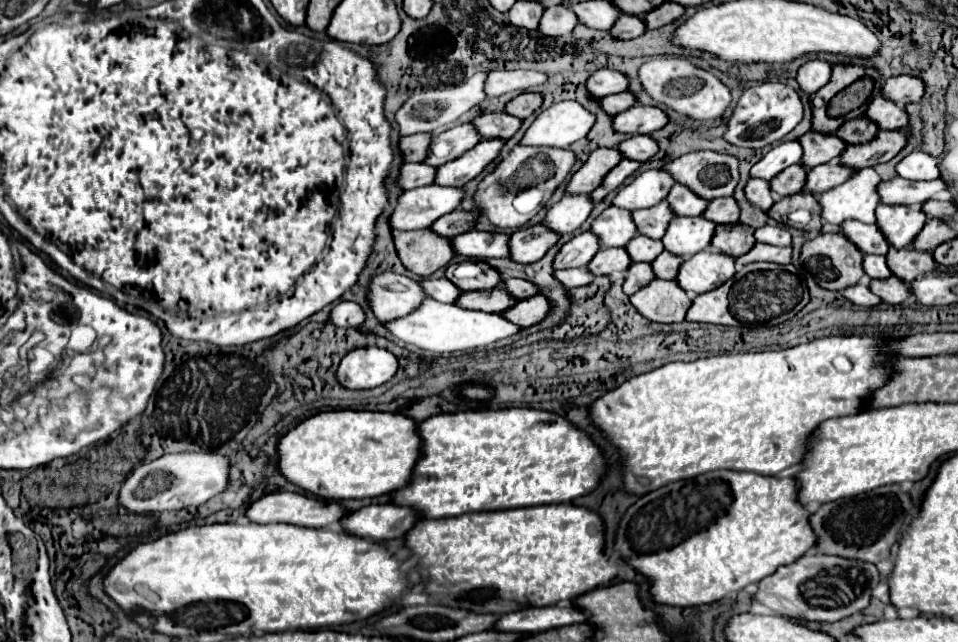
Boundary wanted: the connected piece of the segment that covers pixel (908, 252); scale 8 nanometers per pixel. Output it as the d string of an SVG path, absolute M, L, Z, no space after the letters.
M892 248L886 258L890 270L904 282L912 282L918 274L934 270L936 266L936 262L932 262L932 252L914 250L914 248L904 248L904 250Z

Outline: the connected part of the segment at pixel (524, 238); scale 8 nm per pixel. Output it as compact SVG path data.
M536 224L526 230L518 230L510 238L510 258L514 262L532 264L540 260L556 242L560 240L560 234L552 234L548 226Z

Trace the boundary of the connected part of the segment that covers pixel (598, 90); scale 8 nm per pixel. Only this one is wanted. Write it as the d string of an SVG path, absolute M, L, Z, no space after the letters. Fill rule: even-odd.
M598 70L588 80L588 90L596 98L604 98L610 94L618 94L628 90L628 76L618 70Z

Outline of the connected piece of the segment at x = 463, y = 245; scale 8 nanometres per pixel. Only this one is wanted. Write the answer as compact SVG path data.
M470 230L452 238L456 254L466 258L508 258L508 232L478 232Z

